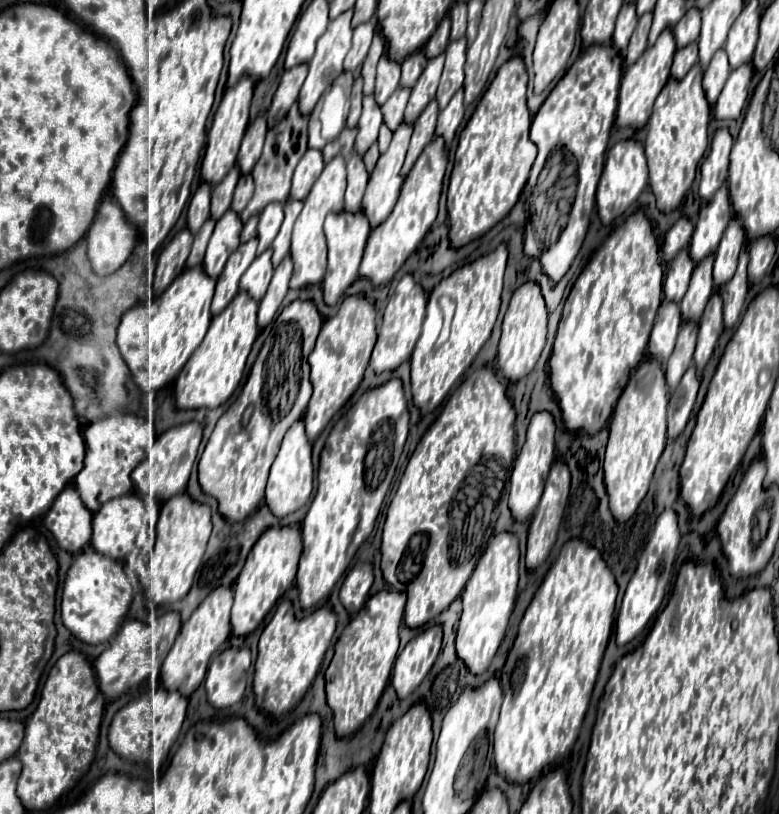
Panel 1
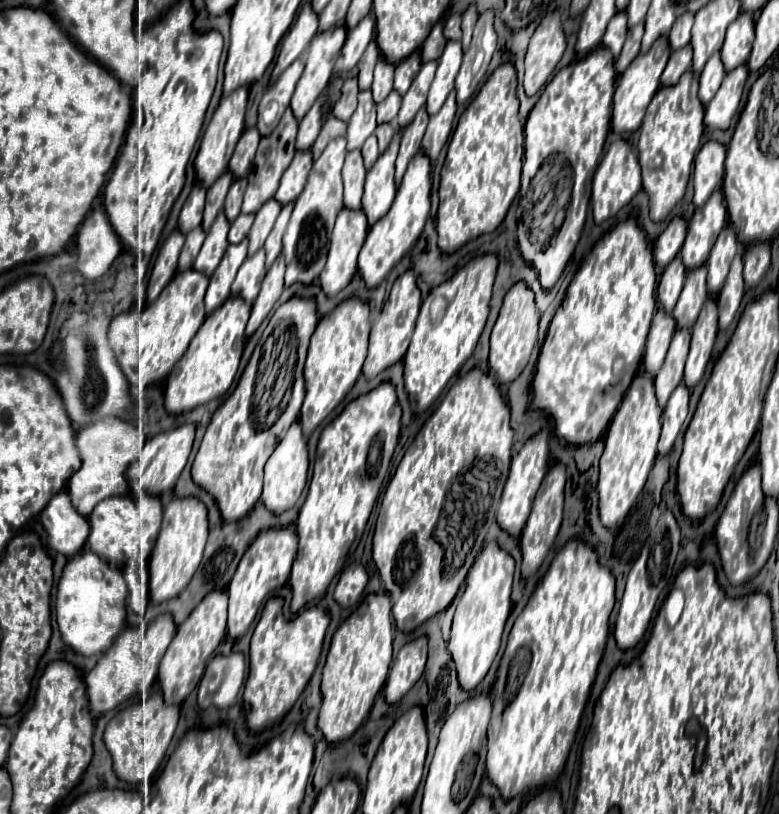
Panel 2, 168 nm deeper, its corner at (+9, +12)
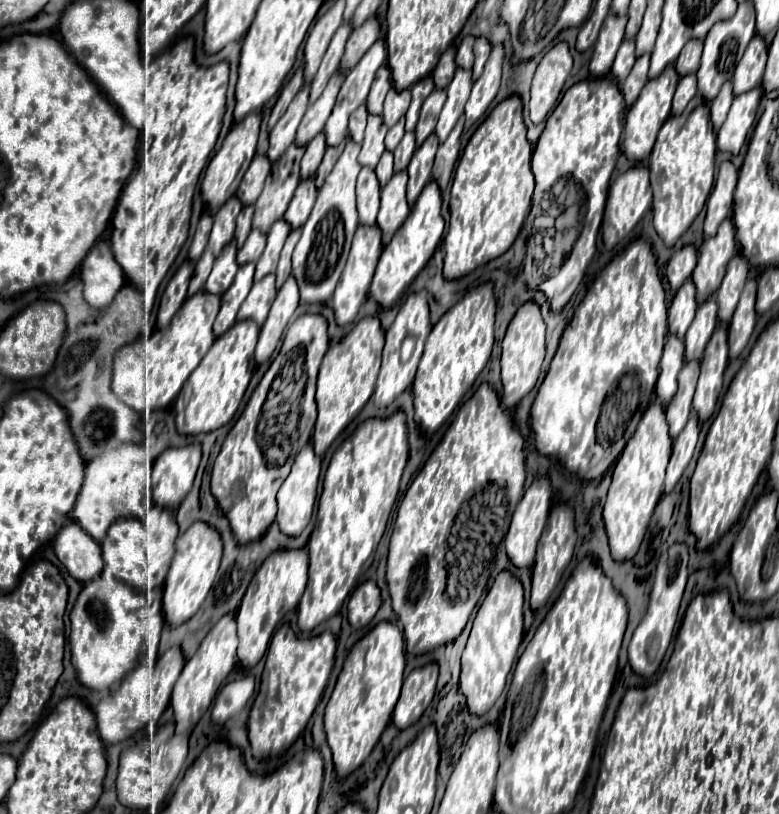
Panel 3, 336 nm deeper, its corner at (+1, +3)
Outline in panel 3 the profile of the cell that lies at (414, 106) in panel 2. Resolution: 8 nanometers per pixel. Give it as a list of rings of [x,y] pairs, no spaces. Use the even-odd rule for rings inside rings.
[[[434,89],[422,109],[420,109],[420,117],[418,117],[418,123],[416,123],[416,145],[420,147],[420,143],[424,143],[424,139],[434,131],[436,127],[436,119],[442,111],[442,105],[446,101],[446,91],[444,89]]]

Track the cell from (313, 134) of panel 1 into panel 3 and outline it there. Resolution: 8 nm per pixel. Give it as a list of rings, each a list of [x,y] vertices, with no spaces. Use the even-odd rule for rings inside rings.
[[[318,133],[308,145],[306,145],[306,153],[302,157],[302,179],[310,177],[316,173],[322,157],[326,151],[326,141],[324,141],[324,133]]]

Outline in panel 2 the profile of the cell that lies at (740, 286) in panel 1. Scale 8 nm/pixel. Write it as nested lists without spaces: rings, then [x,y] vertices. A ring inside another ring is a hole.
[[[742,250],[736,254],[728,280],[722,288],[722,292],[718,294],[718,310],[720,310],[720,330],[724,332],[736,318],[736,312],[740,308],[742,296],[744,296],[744,278],[742,278]]]

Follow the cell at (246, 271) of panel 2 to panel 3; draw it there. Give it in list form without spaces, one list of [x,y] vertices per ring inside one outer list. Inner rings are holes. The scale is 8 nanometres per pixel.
[[[270,273],[252,285],[248,297],[244,299],[244,303],[238,311],[238,319],[240,321],[252,319],[260,327],[264,323],[264,319],[268,317],[274,297],[276,297],[276,287],[274,287],[274,275]]]

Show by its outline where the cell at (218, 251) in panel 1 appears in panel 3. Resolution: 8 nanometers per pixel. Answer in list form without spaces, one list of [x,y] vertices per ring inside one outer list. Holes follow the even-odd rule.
[[[230,241],[224,247],[224,251],[220,251],[220,255],[214,259],[212,273],[210,273],[208,281],[206,281],[206,291],[208,293],[222,295],[230,287],[236,271],[238,271],[238,263],[236,263],[236,243]]]

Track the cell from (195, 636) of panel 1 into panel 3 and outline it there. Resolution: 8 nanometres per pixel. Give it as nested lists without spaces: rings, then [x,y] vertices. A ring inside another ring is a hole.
[[[226,613],[224,617],[220,617],[220,621],[208,631],[208,635],[202,639],[200,647],[196,649],[196,653],[184,663],[184,669],[174,685],[172,691],[170,706],[174,712],[174,721],[176,721],[176,731],[180,733],[190,733],[192,727],[198,723],[198,719],[204,715],[204,711],[210,707],[216,691],[220,689],[220,685],[224,683],[226,675],[234,669],[234,665],[238,663],[236,657],[236,647],[238,647],[238,639],[236,639],[236,619],[234,613]]]

